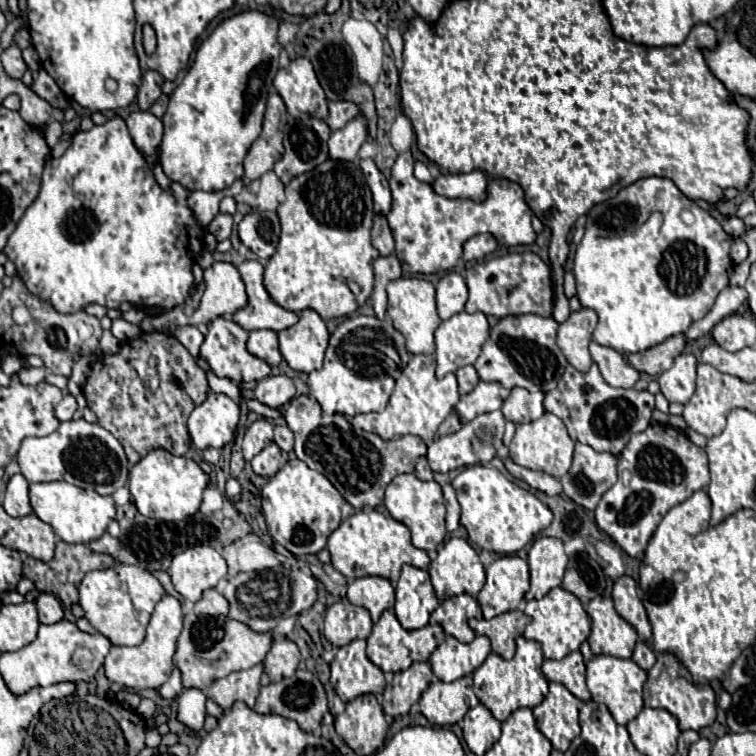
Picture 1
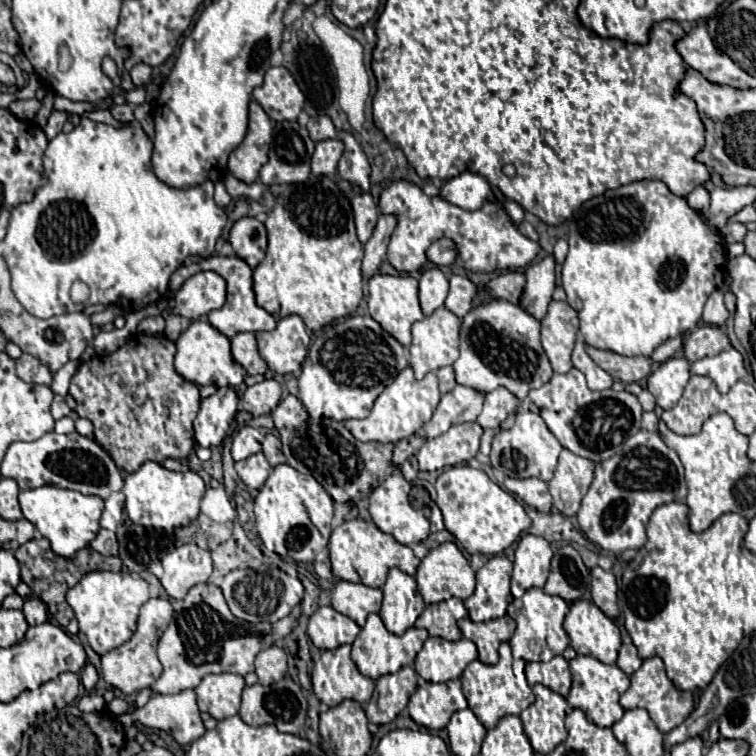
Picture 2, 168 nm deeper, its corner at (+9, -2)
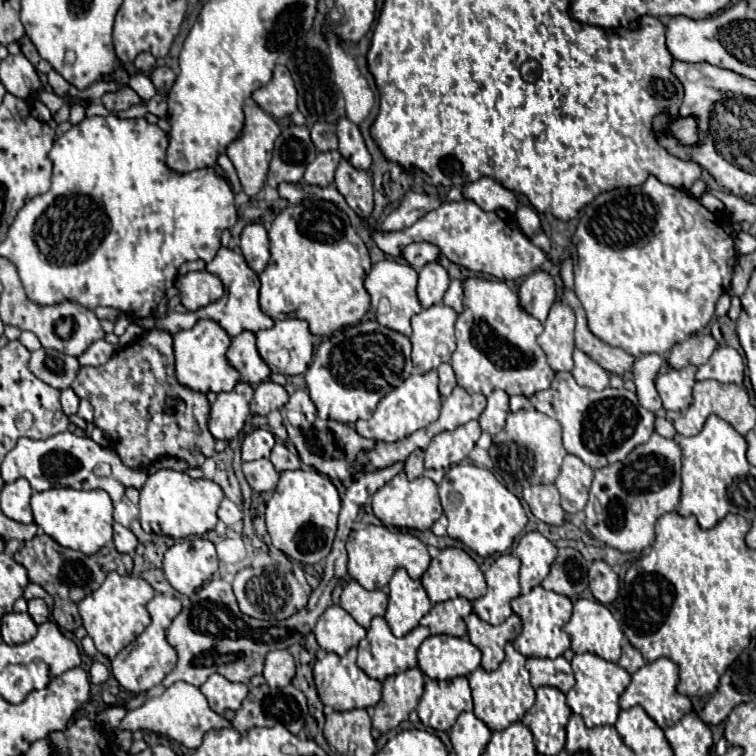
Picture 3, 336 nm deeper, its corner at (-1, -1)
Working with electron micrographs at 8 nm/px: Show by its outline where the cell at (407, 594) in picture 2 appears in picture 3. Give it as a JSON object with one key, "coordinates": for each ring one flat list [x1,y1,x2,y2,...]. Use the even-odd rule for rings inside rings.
{"coordinates":[[396,569,394,577,390,579,388,597,390,601,384,619,388,621,388,627,396,637,402,637,418,627,418,621,432,607,422,583,410,579,404,569]]}

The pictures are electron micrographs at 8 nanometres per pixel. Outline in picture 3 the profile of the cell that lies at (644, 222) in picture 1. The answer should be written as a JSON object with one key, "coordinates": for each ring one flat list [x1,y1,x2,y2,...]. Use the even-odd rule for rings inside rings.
{"coordinates":[[648,177,646,183,638,185,638,187,628,187,628,189,612,189,606,193,600,193,592,203,588,203,582,211,580,211,580,223,576,227,576,233,572,237,572,243,576,247,576,265,574,265,574,291,586,311,588,317,588,327,590,331,602,339,604,343,612,345,612,347,620,347,626,353,630,353,632,357,640,357,644,353,656,353,660,357,666,357,668,351,688,339,690,335,706,329,706,325,710,323,710,319,714,317,714,307,718,297,724,293,725,288,730,287,733,275,733,267,737,261,736,249,734,249,734,229,730,219,722,219,716,213,708,211,694,195,690,195,688,191,680,191,676,187,664,185,660,183,656,177]]}

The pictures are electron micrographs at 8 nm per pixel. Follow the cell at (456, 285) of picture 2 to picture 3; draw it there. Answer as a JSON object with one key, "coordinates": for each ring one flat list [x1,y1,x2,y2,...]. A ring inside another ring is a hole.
{"coordinates":[[452,279,442,303,452,307,456,313,460,313,464,307,462,307,462,299,464,299,464,291,462,291,462,283,458,279]]}

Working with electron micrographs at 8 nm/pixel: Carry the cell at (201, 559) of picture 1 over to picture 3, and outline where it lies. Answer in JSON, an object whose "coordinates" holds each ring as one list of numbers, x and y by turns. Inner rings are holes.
{"coordinates":[[190,539,174,543,162,559,162,571,168,583,182,595,192,595,196,589,212,579,218,569,216,549,206,539]]}

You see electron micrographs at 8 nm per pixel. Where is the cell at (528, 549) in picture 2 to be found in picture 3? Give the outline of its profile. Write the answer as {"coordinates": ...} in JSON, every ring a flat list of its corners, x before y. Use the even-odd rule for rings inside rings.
{"coordinates":[[538,531,522,535,516,545,514,555,522,561,520,567,520,587,522,593,528,593,532,587,540,585,548,575,552,561,556,559,556,547]]}

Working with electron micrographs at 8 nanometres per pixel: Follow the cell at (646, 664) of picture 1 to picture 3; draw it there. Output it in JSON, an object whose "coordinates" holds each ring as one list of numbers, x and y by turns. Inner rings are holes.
{"coordinates":[[624,641,624,645,622,645,622,657,620,657,618,665,632,675,632,673,636,673,636,669,644,667,646,661,644,661,644,657,640,655,640,651,636,647,632,647,628,641]]}

